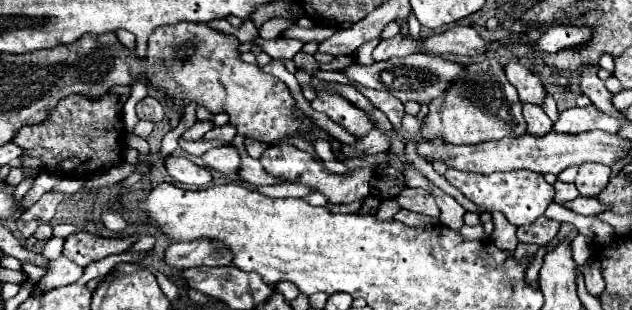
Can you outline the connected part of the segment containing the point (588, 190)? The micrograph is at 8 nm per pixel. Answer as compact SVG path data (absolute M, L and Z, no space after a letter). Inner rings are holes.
M588 162L580 166L580 172L574 180L580 196L598 196L610 180L610 166Z

